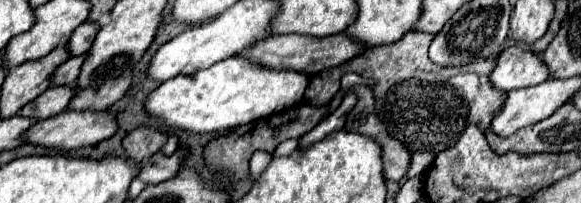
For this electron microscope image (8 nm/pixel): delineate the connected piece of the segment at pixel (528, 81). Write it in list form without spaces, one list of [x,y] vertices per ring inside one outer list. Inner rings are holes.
[[[517,46],[505,48],[499,56],[497,68],[491,72],[491,82],[495,88],[511,92],[515,88],[527,88],[541,84],[549,78],[549,68],[533,52],[519,50]]]

